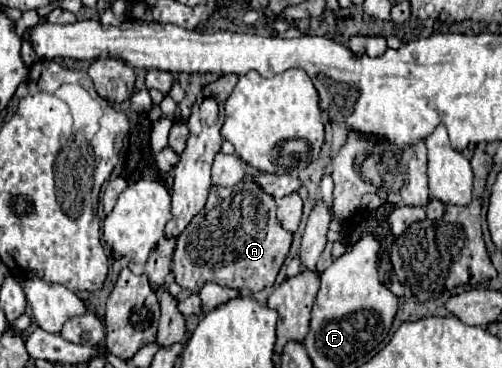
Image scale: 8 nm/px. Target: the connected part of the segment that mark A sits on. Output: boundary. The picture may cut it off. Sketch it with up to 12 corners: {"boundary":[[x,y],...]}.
{"boundary":[[255,181],[211,187],[175,281],[269,289],[293,235]]}

